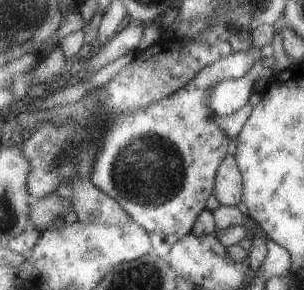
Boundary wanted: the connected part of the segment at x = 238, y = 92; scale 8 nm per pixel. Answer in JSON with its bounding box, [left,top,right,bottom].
[211,59,276,115]

